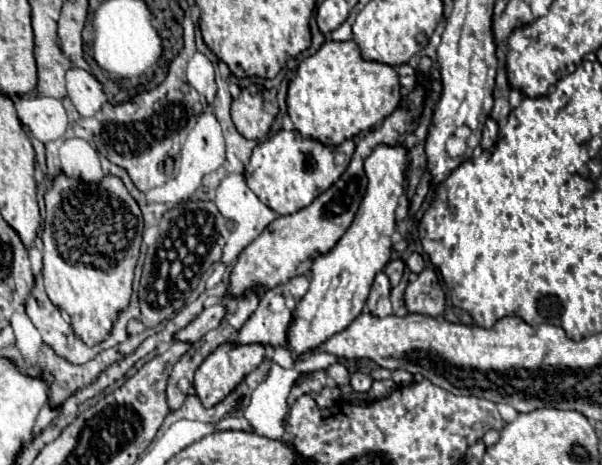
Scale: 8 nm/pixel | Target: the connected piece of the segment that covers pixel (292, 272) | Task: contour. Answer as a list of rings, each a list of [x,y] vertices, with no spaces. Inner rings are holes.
[[[418,85],[404,101],[402,107],[398,107],[392,115],[388,115],[378,127],[376,131],[372,131],[370,135],[366,135],[358,145],[356,151],[352,155],[352,161],[348,165],[348,169],[344,171],[344,175],[320,197],[316,197],[308,207],[292,213],[292,215],[284,215],[284,217],[276,217],[252,243],[248,243],[242,253],[238,255],[232,271],[230,271],[230,283],[228,283],[228,295],[232,297],[244,297],[244,293],[248,289],[256,289],[258,295],[262,295],[264,291],[284,285],[290,279],[298,277],[298,275],[306,275],[312,267],[312,261],[320,255],[326,255],[336,243],[338,239],[346,233],[346,229],[350,227],[356,209],[364,197],[366,191],[366,173],[364,173],[364,159],[372,153],[372,149],[380,143],[386,145],[400,145],[404,143],[406,135],[412,133],[416,129],[416,117],[422,111],[422,101],[424,101],[424,87]]]

